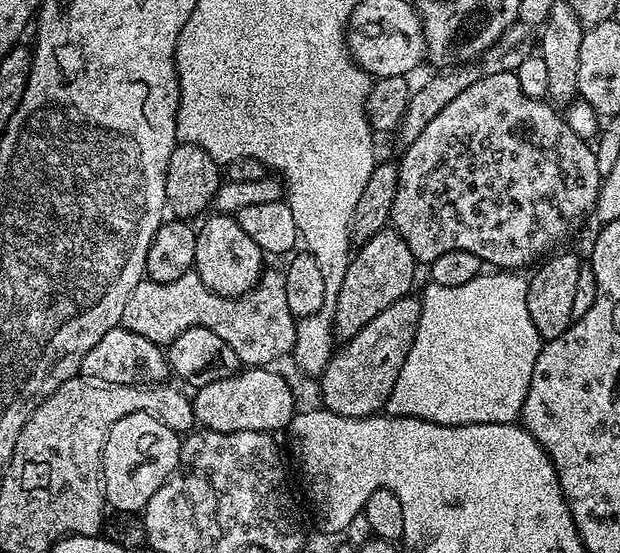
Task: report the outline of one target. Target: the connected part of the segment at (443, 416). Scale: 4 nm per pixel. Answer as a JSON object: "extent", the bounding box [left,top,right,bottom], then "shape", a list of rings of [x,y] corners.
{"extent":[387,273,542,427],"shape":[[[481,273],[474,281],[466,281],[466,285],[427,284],[424,295],[419,296],[420,316],[418,329],[414,333],[414,341],[410,345],[410,353],[406,353],[406,361],[402,361],[402,369],[398,373],[398,381],[394,381],[394,389],[388,398],[387,414],[414,417],[422,421],[430,421],[447,427],[461,427],[475,423],[516,423],[520,410],[526,401],[526,393],[530,389],[530,377],[534,377],[534,361],[538,361],[538,353],[542,340],[538,329],[534,329],[534,321],[530,321],[530,309],[526,309],[526,293],[528,279],[520,273]]]}

